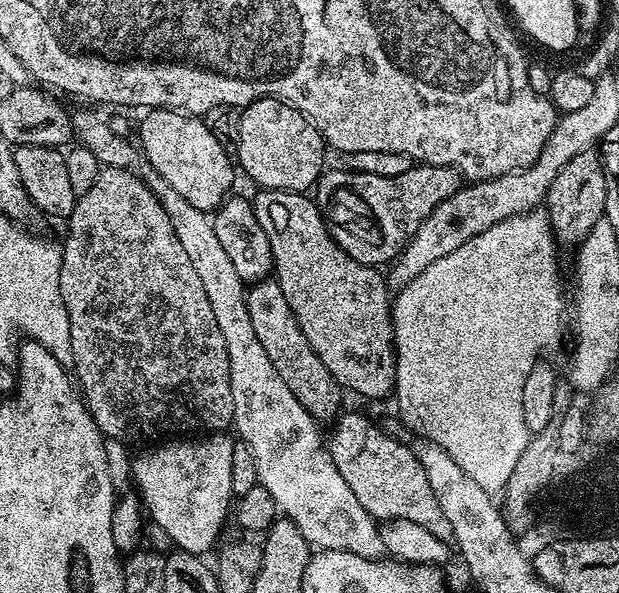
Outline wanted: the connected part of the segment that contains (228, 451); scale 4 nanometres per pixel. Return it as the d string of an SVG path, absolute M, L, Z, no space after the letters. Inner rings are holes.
M203 434L198 438L171 438L156 443L159 444L156 448L145 449L139 457L131 460L129 476L132 481L139 483L137 495L150 523L161 526L161 530L169 534L176 549L207 554L211 547L216 547L215 539L218 538L223 523L229 520L229 509L233 504L229 470L233 467L233 446L236 443L229 437L227 434Z

